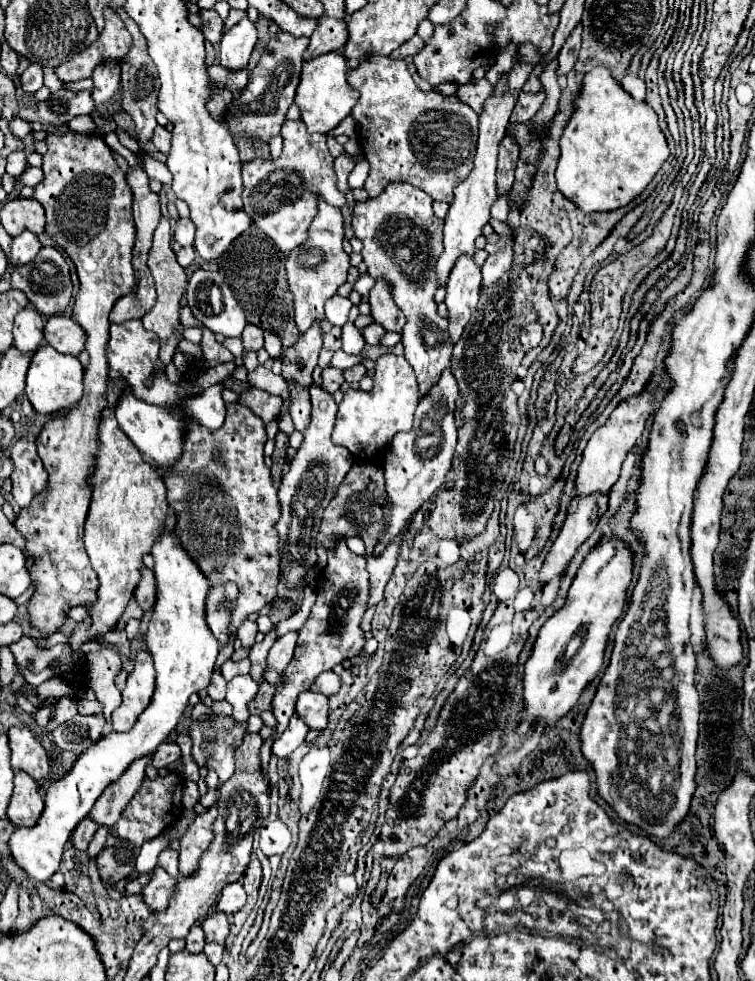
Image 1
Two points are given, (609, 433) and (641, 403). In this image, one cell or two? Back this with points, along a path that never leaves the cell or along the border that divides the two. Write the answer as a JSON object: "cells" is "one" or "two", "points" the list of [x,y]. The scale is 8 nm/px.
{"cells":"one","points":[[625,415]]}

